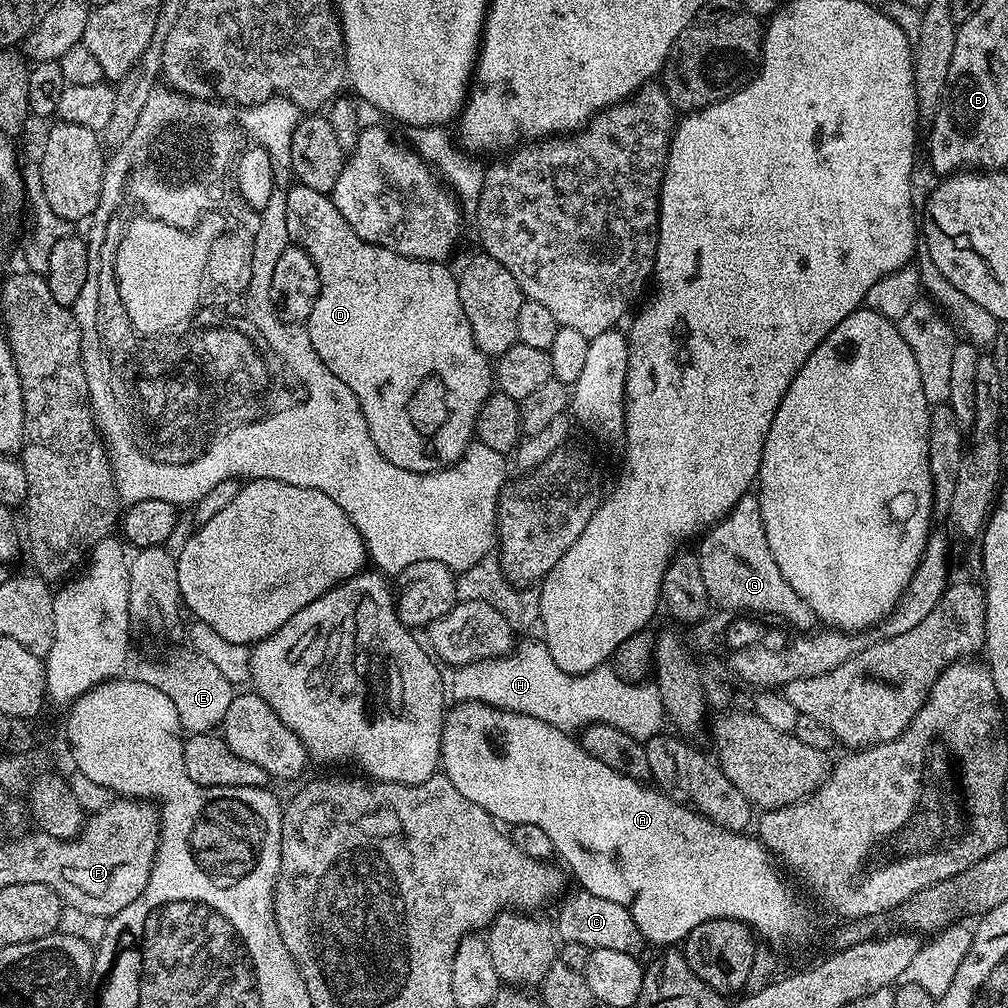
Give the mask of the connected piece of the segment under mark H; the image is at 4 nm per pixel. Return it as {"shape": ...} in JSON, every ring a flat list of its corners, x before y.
{"shape":[[537,642,524,644,519,648,520,645,508,655,496,656,493,660,474,660,470,664,459,665,453,671,456,673,452,676,451,699,456,702,473,700,479,704,504,708,507,712,526,714,530,718,538,718,538,722,546,722,569,734,579,733,588,724,609,724,618,726,618,730,626,730,630,738,646,742,650,737,659,736,665,731,664,707,655,683,625,680,612,666,601,666,583,674,564,672,554,662,547,644]]}

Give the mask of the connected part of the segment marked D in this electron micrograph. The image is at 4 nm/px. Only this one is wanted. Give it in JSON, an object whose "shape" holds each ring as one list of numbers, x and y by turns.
{"shape":[[296,182,287,189,284,195,286,202,286,230,287,239,295,247,306,250,318,270,320,279,320,292,314,302,314,310,310,310,306,321,306,335,310,340,310,346,318,354,318,358,324,363,324,368,334,374,334,378,342,378,346,386,358,400,358,406,366,420,366,426,370,432,370,438,374,446,382,454,382,458,389,460,394,466,411,472,437,472,439,468,451,468,464,456,464,451,473,443,476,435,476,419,486,402,486,398,494,391,494,368,490,358,478,350,474,342,474,334,470,330,470,322,466,322,466,314,462,310,462,298,458,294,458,276,451,272,444,262,434,260,415,260,406,258,394,250,386,250,381,244,371,244,354,234,350,230,350,222,338,214,338,208,334,206,332,197,327,192,310,190,310,186]]}

